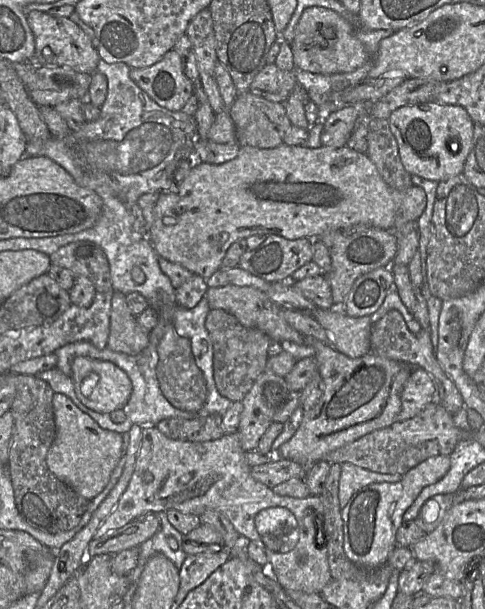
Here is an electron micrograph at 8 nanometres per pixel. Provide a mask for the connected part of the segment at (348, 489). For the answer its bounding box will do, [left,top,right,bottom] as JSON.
[338,462,402,508]

